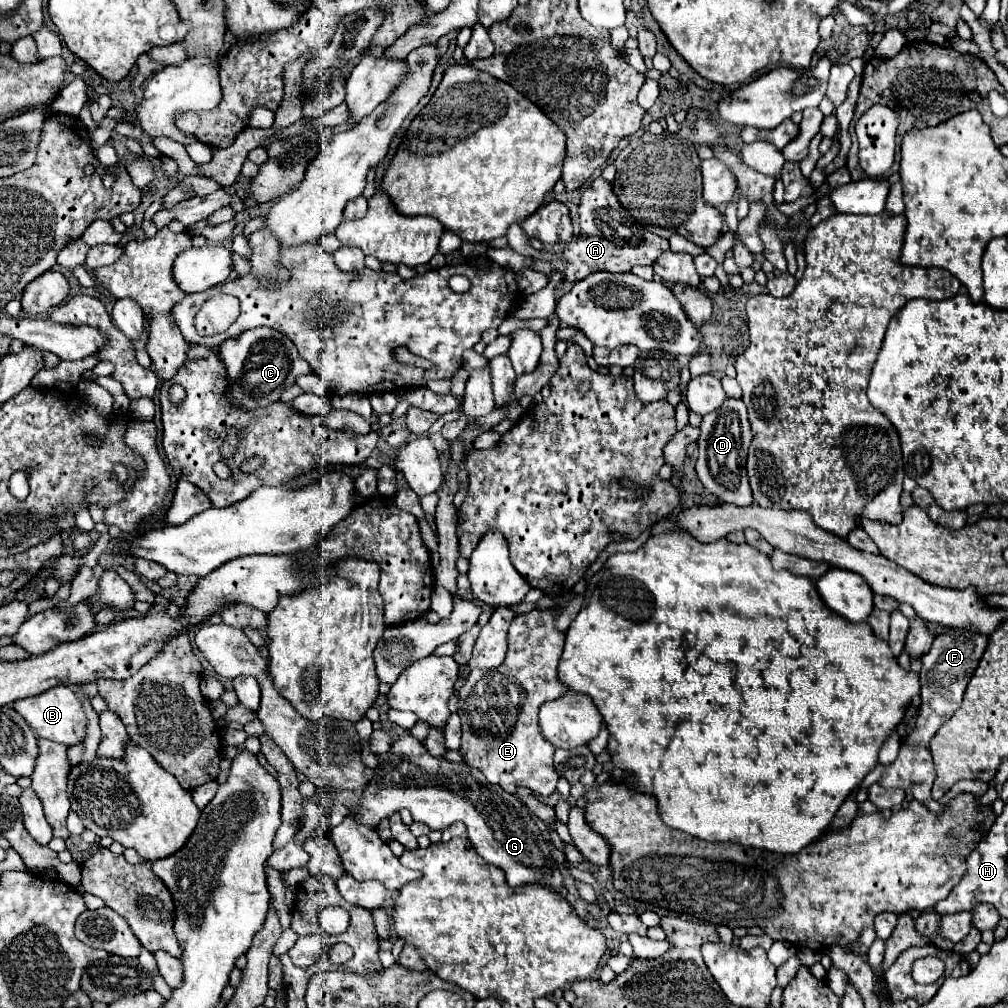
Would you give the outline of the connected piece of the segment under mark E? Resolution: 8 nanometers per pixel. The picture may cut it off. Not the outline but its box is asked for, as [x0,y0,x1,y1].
[457,607,567,796]

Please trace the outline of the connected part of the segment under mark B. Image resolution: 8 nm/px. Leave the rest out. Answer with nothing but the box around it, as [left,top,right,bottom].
[13,685,87,747]

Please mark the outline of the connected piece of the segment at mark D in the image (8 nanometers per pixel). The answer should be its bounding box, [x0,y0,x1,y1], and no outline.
[697,399,751,507]

